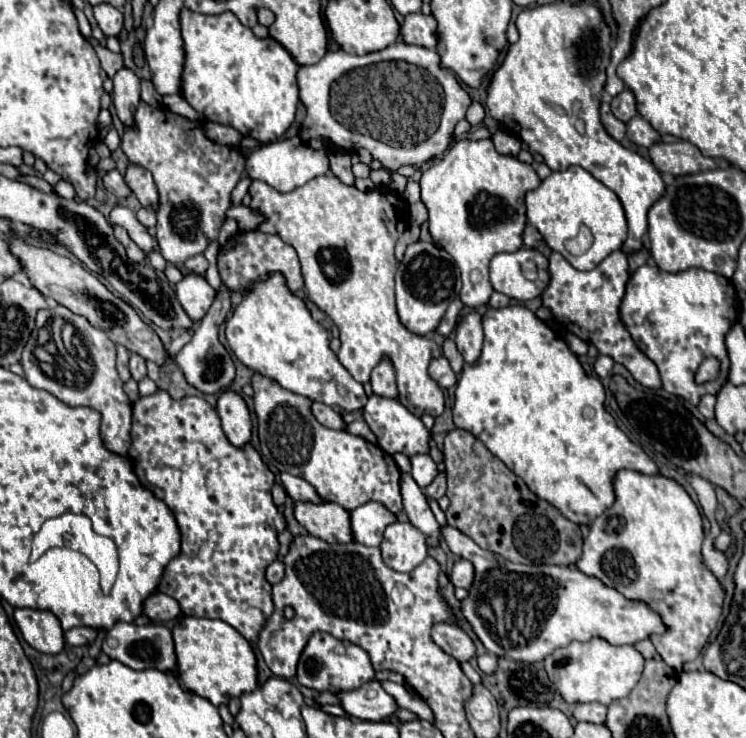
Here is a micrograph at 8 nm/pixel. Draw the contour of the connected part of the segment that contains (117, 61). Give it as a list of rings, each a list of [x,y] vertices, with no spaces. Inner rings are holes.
[[[89,38],[89,42],[91,42],[91,46],[95,48],[95,52],[97,52],[99,60],[101,60],[101,68],[107,72],[109,78],[111,78],[119,68],[123,68],[123,56],[121,56],[121,54],[109,52],[109,50],[107,50],[105,46],[101,46],[99,40],[95,40],[95,38]]]

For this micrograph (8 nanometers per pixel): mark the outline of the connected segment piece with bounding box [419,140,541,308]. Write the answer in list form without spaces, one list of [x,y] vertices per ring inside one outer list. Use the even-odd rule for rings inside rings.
[[[459,140],[451,150],[423,172],[421,202],[429,210],[429,232],[435,244],[443,246],[461,270],[461,300],[469,308],[489,304],[493,286],[489,282],[489,262],[499,252],[515,252],[523,246],[525,194],[541,184],[535,168],[515,156],[497,154],[491,140]],[[471,272],[481,272],[481,282],[471,280]]]

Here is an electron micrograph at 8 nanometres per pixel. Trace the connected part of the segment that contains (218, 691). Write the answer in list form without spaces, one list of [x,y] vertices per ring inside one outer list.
[[[181,616],[173,628],[175,652],[179,662],[179,678],[183,686],[207,700],[215,706],[227,704],[231,698],[241,696],[243,692],[251,692],[257,688],[257,658],[251,644],[227,622],[211,620],[211,618],[195,618],[195,616]]]

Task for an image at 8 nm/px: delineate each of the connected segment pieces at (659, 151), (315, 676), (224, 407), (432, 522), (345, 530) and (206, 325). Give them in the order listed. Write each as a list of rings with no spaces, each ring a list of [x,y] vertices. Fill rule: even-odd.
[[[657,142],[655,146],[649,148],[649,158],[653,166],[659,172],[669,172],[673,176],[683,176],[683,174],[697,174],[703,170],[713,170],[717,168],[715,158],[707,158],[701,154],[697,146],[691,146],[689,142]]]
[[[315,632],[311,634],[307,646],[303,648],[303,654],[299,658],[297,664],[297,680],[301,686],[307,686],[311,690],[317,692],[349,692],[349,690],[357,690],[359,686],[375,680],[375,670],[371,666],[369,654],[357,646],[351,644],[347,640],[337,640],[331,638],[331,634],[323,634],[323,632]]]
[[[225,390],[219,394],[215,410],[221,418],[223,432],[233,446],[243,446],[251,440],[251,416],[245,400],[237,392]]]
[[[401,474],[401,498],[403,498],[403,510],[409,516],[409,522],[419,528],[425,536],[429,546],[439,542],[439,524],[427,504],[427,498],[423,490],[417,486],[411,474]]]
[[[295,502],[295,518],[307,532],[315,538],[321,538],[329,544],[333,542],[351,542],[351,520],[349,512],[333,502],[311,504]]]
[[[221,284],[221,288],[217,290],[215,294],[215,300],[211,304],[211,308],[207,310],[207,314],[203,316],[201,320],[201,326],[199,330],[193,334],[191,342],[187,346],[183,346],[183,350],[175,356],[175,362],[177,366],[183,370],[187,382],[191,386],[195,386],[199,392],[203,394],[215,394],[219,390],[225,390],[231,386],[233,378],[235,378],[235,366],[233,366],[233,360],[231,360],[231,354],[221,346],[219,342],[219,336],[217,336],[217,328],[219,324],[225,320],[227,312],[231,310],[231,304],[233,304],[233,294],[231,290],[227,290],[227,286]]]

